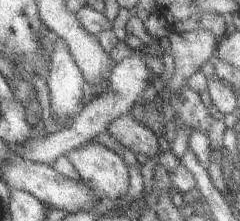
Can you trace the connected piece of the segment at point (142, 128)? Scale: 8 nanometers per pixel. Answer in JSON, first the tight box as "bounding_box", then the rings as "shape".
{"bounding_box":[106,115,159,161],"shape":[[[122,115],[109,122],[106,132],[142,161],[159,154],[156,135],[146,125],[134,120],[130,115]]]}

